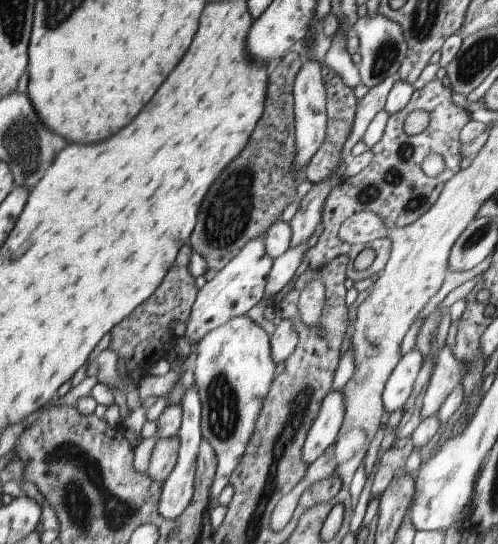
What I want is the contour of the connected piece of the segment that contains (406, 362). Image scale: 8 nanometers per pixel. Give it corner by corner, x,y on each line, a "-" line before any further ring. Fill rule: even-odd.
411,348
400,357
389,373
381,393
385,412
391,414
394,410
402,408
411,393
422,364
423,358
415,348

